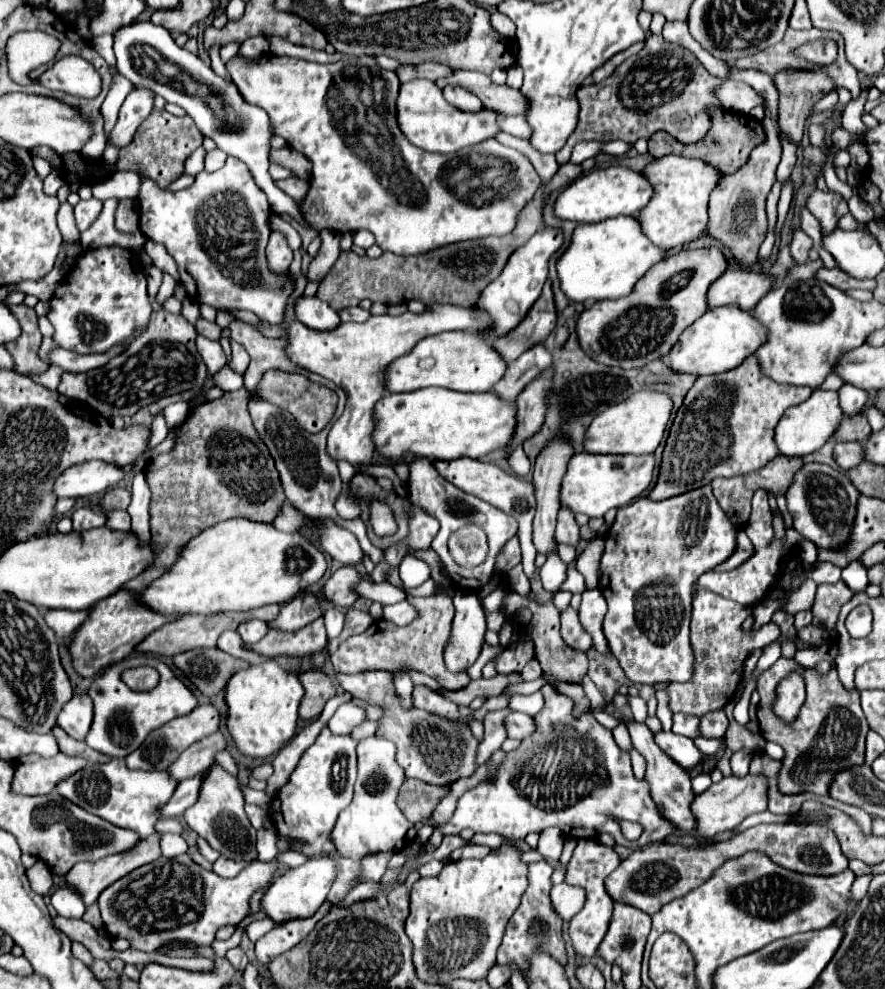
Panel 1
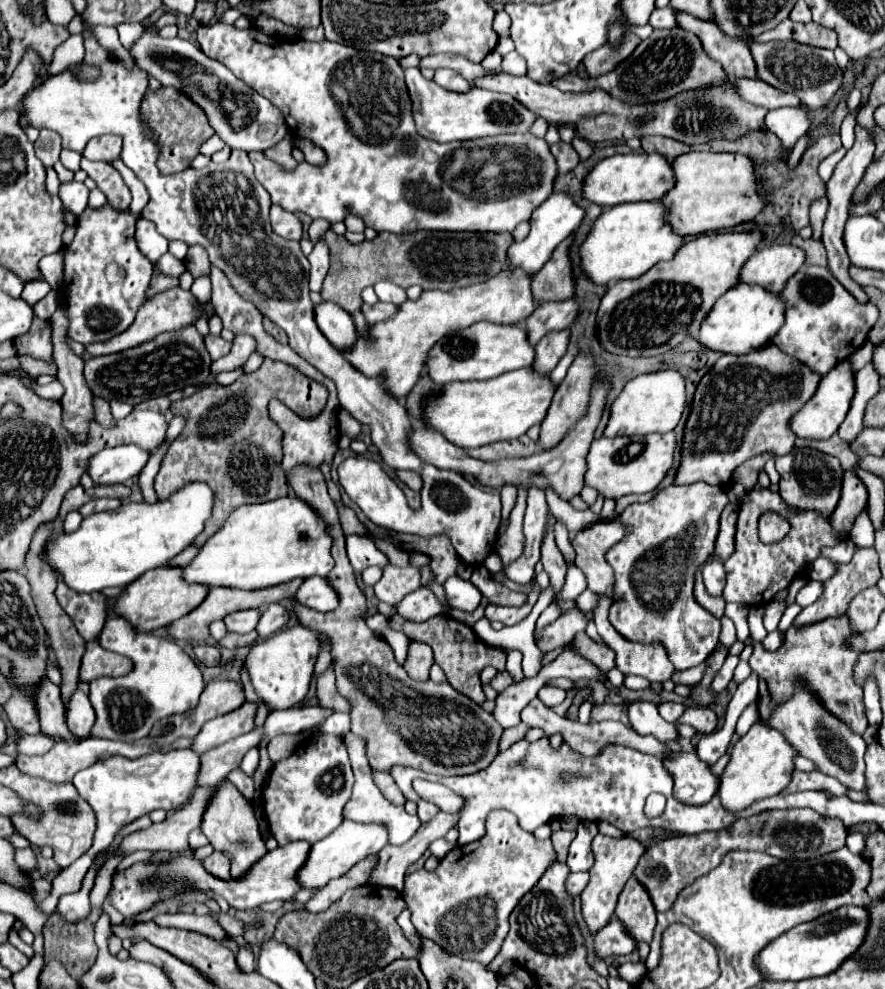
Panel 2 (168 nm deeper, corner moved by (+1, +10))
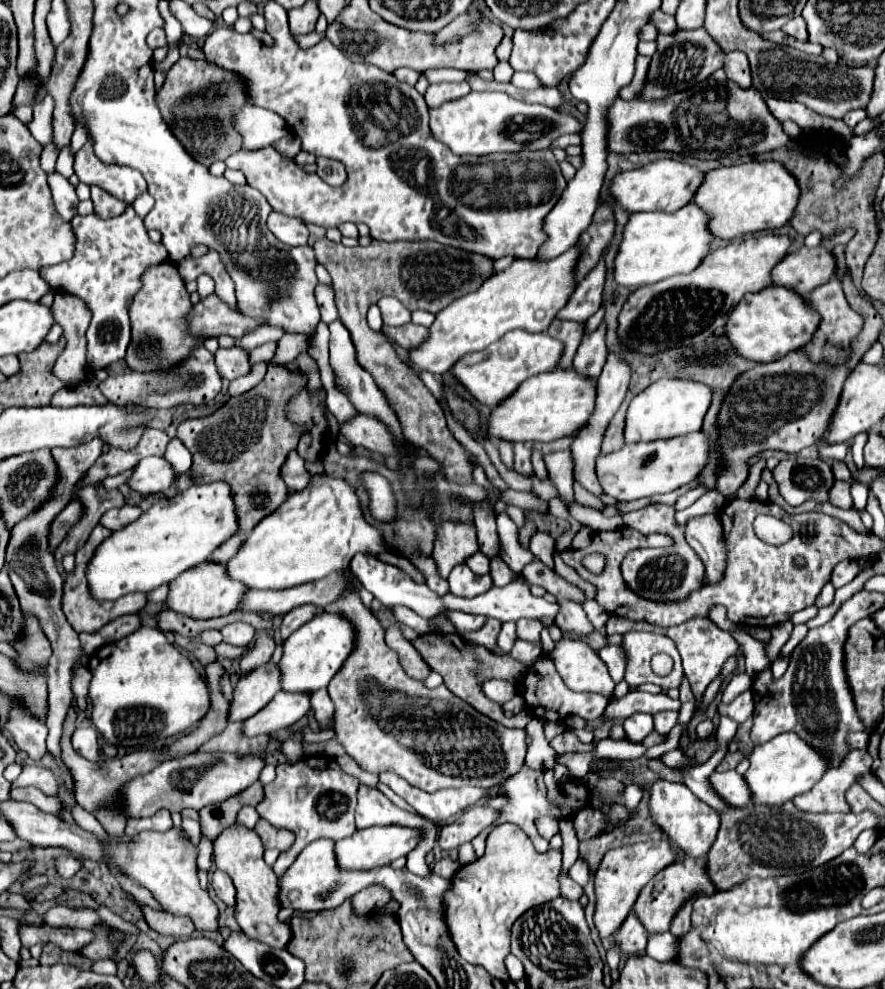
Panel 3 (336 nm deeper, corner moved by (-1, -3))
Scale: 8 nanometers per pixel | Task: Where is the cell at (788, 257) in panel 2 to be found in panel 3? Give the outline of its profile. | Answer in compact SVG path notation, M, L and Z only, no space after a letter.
M802 246L796 252L786 254L786 258L772 270L774 284L790 286L800 294L810 294L818 286L826 284L836 270L836 258L832 250L816 246Z

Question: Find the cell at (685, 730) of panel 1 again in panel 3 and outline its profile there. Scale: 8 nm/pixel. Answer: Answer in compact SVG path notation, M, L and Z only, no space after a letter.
M662 710L662 714L652 714L652 718L654 718L654 732L666 736L676 724L678 714L674 710Z

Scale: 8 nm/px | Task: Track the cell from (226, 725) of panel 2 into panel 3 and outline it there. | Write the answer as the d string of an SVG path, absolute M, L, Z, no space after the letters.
M280 690L266 708L262 708L252 718L244 720L244 734L272 734L274 730L292 726L302 720L310 712L310 708L310 694L288 694Z

